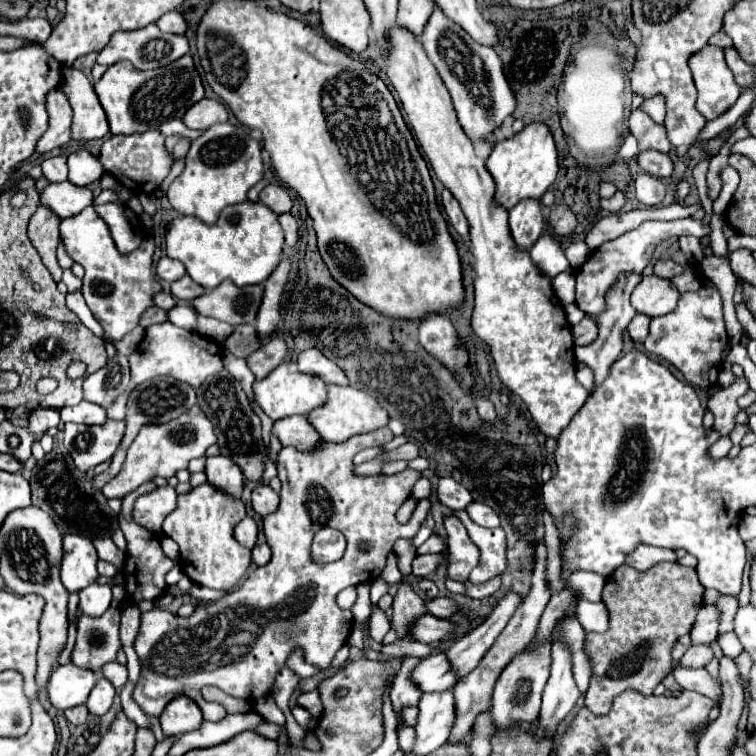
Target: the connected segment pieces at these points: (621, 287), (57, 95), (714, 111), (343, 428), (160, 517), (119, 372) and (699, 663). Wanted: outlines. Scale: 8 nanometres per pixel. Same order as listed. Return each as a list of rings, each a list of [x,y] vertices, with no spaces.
[[[623,274],[617,280],[617,284],[607,292],[607,312],[599,314],[599,316],[591,316],[599,326],[597,342],[593,342],[591,346],[585,346],[585,348],[575,348],[575,358],[587,362],[589,368],[595,372],[595,388],[601,386],[601,382],[607,378],[609,366],[617,360],[617,356],[623,350],[623,330],[627,328],[627,324],[635,316],[635,308],[631,306],[629,296],[631,296],[631,292],[633,292],[633,288],[637,286],[639,280],[641,280],[641,274]]]
[[[59,88],[49,92],[47,108],[51,114],[51,122],[49,130],[39,138],[35,146],[35,152],[39,156],[45,156],[71,140],[71,106]]]
[[[703,46],[689,58],[693,82],[697,86],[697,110],[713,120],[727,112],[739,98],[741,88],[733,80],[733,72],[725,64],[723,50],[717,46]]]
[[[333,384],[327,388],[329,388],[329,400],[321,408],[317,408],[309,414],[309,422],[315,426],[315,430],[321,434],[323,440],[345,442],[351,436],[373,432],[373,430],[387,426],[387,422],[389,422],[387,410],[383,406],[379,406],[379,402],[375,398],[371,398],[369,394],[365,394],[363,390],[357,390],[351,386],[333,386]]]
[[[165,486],[137,498],[133,516],[141,526],[157,534],[161,532],[165,516],[169,516],[175,508],[177,508],[177,492],[171,486]]]
[[[115,356],[107,362],[107,366],[97,370],[83,382],[85,400],[109,408],[115,402],[115,398],[125,392],[129,382],[131,370],[127,356]]]
[[[701,644],[701,646],[691,646],[683,654],[683,658],[679,660],[679,664],[685,666],[685,668],[703,668],[711,658],[713,658],[711,648],[707,644]]]

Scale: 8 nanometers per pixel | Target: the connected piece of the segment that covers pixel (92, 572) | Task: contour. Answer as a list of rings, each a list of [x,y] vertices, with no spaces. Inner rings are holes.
[[[67,534],[63,538],[63,564],[61,582],[69,594],[95,584],[99,578],[98,556],[93,541],[77,534]]]

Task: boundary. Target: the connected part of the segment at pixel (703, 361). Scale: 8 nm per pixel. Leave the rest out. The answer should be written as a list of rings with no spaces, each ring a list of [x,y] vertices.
[[[705,282],[701,290],[683,294],[671,314],[651,320],[651,330],[645,340],[645,350],[673,364],[691,386],[711,388],[717,384],[721,354],[729,346],[729,336],[723,320],[723,300],[713,282]]]

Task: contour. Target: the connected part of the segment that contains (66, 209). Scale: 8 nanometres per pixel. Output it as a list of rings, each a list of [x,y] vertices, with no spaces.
[[[57,182],[41,192],[41,204],[51,208],[59,218],[69,218],[91,206],[93,194],[89,188],[73,186],[71,182]]]

